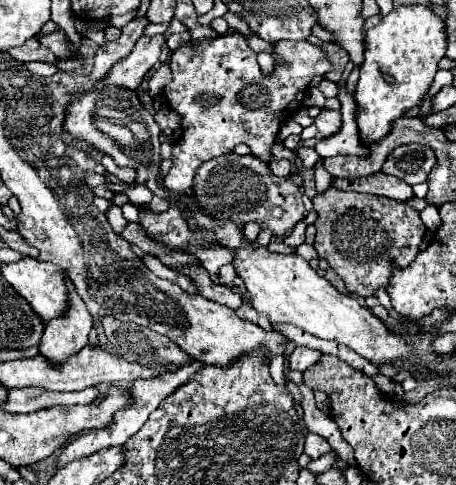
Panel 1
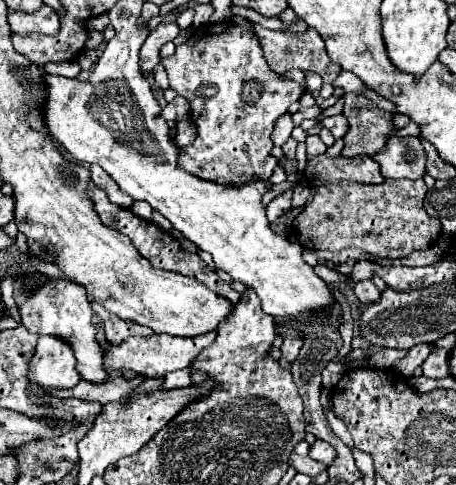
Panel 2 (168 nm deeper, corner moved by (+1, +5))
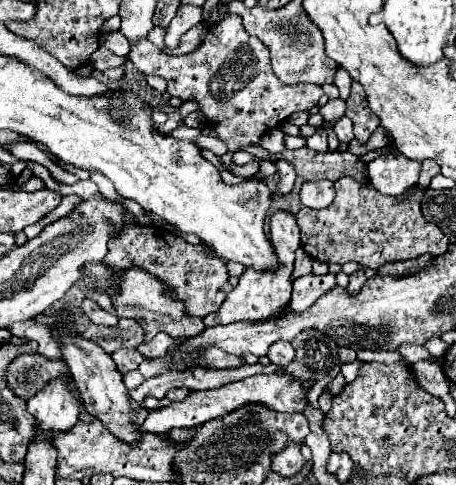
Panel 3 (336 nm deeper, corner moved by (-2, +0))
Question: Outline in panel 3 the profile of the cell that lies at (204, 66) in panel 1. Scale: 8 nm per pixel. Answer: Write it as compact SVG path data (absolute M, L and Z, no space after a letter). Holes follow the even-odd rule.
M234 14L210 26L206 38L192 54L168 56L144 38L132 46L128 60L142 74L162 76L168 82L170 96L178 96L180 100L196 100L200 104L200 112L210 122L216 122L214 130L218 132L218 138L226 142L230 152L246 144L256 144L272 122L278 126L280 122L288 120L292 112L308 112L324 94L320 86L312 84L282 84L272 72L268 48L256 36L250 36L244 30L242 20ZM222 90L236 92L222 102Z

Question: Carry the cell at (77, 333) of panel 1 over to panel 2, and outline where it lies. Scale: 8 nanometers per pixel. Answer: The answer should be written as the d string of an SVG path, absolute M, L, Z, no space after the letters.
M41 335L37 341L37 351L31 359L29 379L39 387L41 393L45 389L67 389L79 383L79 373L75 369L75 355L71 353L71 345L67 341L59 341L53 335Z

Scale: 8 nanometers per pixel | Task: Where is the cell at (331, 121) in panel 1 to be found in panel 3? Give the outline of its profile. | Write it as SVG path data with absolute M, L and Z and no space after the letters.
M348 116L340 118L336 122L336 126L334 126L334 132L336 132L336 136L338 136L340 142L352 142L354 134L352 134L352 122L350 122L350 118Z

